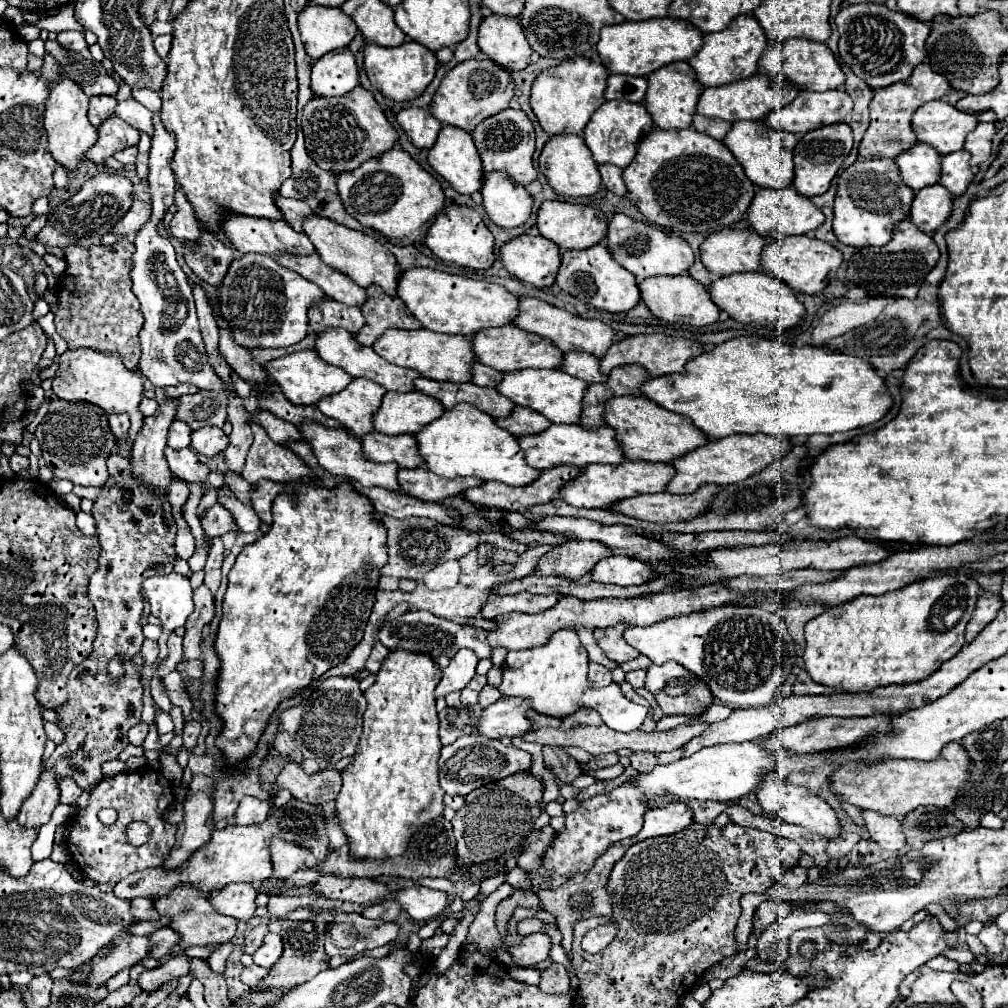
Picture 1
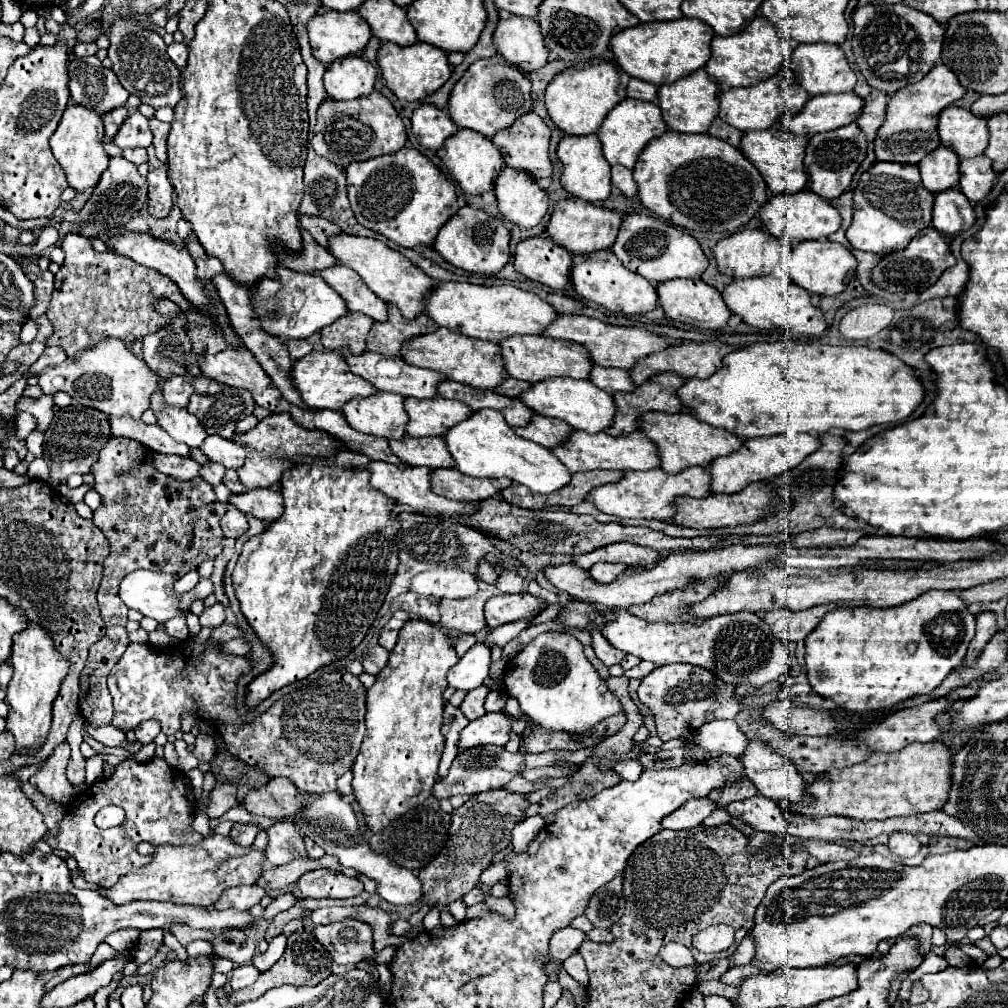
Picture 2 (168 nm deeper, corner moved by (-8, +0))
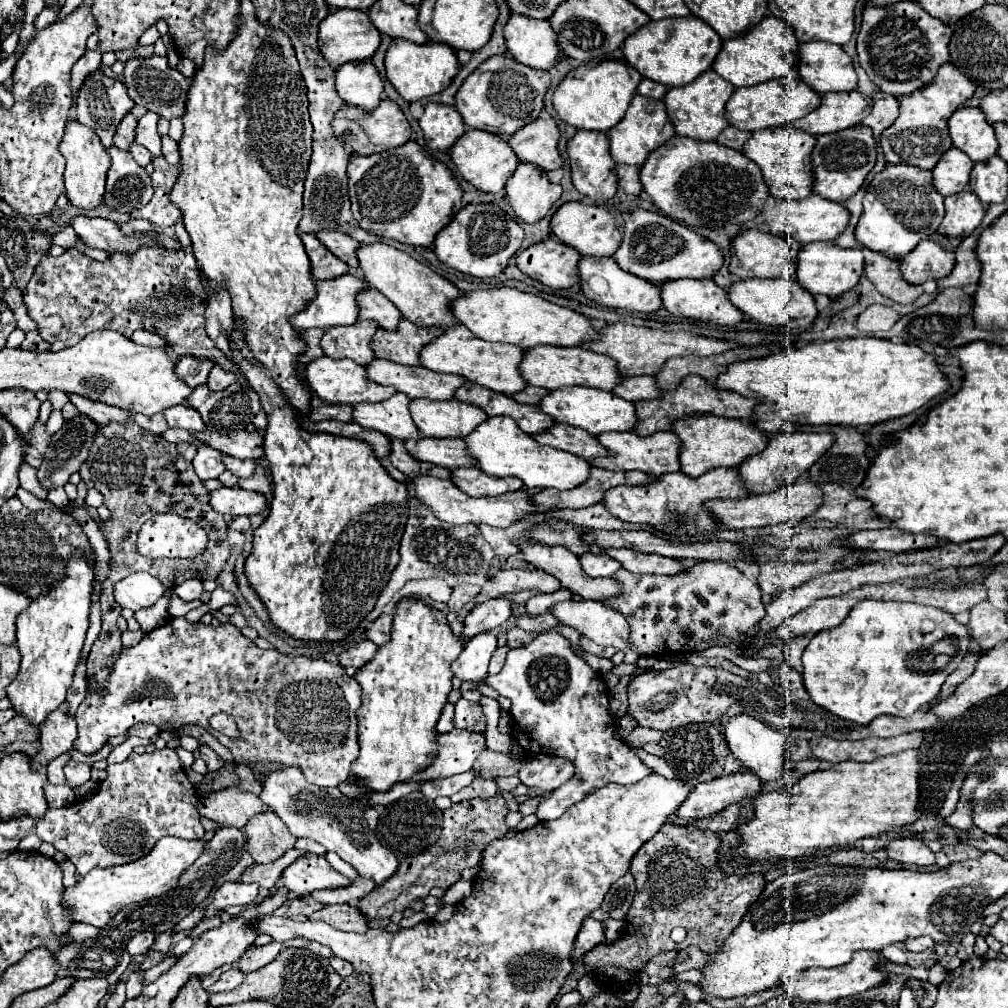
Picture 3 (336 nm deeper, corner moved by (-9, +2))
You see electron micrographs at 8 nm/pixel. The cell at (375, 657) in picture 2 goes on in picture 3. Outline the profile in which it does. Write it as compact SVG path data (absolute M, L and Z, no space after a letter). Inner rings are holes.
M365 640L358 643L357 646L353 646L351 650L343 650L339 654L339 664L341 666L355 666L355 668L359 668L361 664L369 662L375 656L377 648L378 646L373 644L373 642Z

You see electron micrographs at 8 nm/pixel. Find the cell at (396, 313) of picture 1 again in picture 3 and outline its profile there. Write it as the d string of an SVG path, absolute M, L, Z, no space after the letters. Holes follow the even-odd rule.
M401 320L397 332L385 332L379 328L371 340L371 348L377 358L391 360L405 366L421 366L419 352L423 346L431 344L437 336L443 334L443 328L419 328L409 320Z

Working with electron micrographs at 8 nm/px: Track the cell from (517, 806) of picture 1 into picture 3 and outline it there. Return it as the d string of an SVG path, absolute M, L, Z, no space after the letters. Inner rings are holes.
M501 796L489 800L473 798L443 810L443 828L437 842L431 844L429 850L423 850L407 860L401 860L397 872L389 880L385 880L385 884L373 888L367 896L359 900L357 910L367 920L389 918L393 912L403 912L411 902L427 898L433 886L447 890L451 884L459 880L459 872L463 868L477 868L481 864L481 848L485 844L499 840L509 832L509 826L505 824L507 812L509 810Z

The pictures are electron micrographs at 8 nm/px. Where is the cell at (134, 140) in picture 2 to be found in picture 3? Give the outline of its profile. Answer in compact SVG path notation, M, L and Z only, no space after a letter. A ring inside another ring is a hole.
M147 112L137 124L135 142L145 146L151 152L151 156L161 156L161 138L159 138L159 132L157 132L159 118L161 116L157 116L155 112Z

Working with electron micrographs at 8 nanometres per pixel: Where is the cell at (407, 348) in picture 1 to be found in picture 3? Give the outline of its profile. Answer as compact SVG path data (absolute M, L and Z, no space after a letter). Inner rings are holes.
M457 324L457 326L447 328L443 332L443 336L439 336L437 340L433 340L433 344L429 344L429 348L421 350L421 364L429 370L459 374L459 376L463 376L463 378L467 378L479 386L485 386L485 388L497 390L501 394L513 396L527 386L527 382L523 380L523 376L519 372L519 362L521 362L523 354L525 352L513 344L485 342L485 340L477 338L465 326Z

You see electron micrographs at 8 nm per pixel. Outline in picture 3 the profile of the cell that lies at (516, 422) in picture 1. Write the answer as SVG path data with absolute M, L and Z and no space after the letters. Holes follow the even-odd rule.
M553 424L553 428L549 432L535 434L533 438L539 440L539 444L547 444L551 448L571 452L571 454L581 456L585 460L603 458L603 456L611 454L607 448L603 448L599 444L599 440L593 434L579 430L579 428L573 428L569 424Z

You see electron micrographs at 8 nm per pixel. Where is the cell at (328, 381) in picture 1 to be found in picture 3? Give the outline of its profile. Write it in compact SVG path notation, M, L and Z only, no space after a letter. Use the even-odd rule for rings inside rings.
M321 356L317 360L313 360L311 364L307 364L305 368L305 378L309 382L309 386L315 390L315 394L331 404L357 404L357 402L383 402L389 400L393 396L393 392L397 392L391 386L381 386L373 380L369 380L367 370L359 364L355 364L353 360L333 360L329 356Z

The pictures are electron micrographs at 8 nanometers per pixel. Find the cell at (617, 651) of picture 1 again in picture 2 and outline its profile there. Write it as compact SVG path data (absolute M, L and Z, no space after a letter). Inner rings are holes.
M592 632L592 648L596 652L596 656L606 664L606 666L614 666L620 664L622 658L626 656L622 650L616 650L600 632Z

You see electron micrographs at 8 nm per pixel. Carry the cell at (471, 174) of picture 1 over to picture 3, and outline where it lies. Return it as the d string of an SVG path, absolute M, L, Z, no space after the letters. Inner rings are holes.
M467 130L451 148L451 160L455 162L457 170L461 172L461 176L473 184L477 190L483 192L499 192L505 188L507 178L515 172L515 168L519 166L519 158L515 156L513 148L509 146L507 138L497 136L497 134L489 134L483 130Z

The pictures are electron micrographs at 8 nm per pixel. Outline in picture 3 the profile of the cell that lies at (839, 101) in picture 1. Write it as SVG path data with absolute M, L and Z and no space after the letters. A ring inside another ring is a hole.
M857 90L825 94L815 112L807 114L805 118L795 120L791 126L811 136L833 134L833 132L847 130L861 124L867 112L869 112L869 102Z

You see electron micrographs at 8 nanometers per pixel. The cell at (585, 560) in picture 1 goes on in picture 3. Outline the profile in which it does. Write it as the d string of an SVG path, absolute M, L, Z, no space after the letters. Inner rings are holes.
M609 548L609 556L619 560L625 570L635 574L681 574L685 568L675 558L665 558L657 554L641 554L629 548Z

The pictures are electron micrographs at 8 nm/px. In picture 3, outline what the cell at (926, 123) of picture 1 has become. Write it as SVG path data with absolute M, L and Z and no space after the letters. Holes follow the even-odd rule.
M957 108L957 112L953 112L949 118L949 134L953 146L963 150L975 162L997 154L997 138L993 126L985 120L985 114L979 108Z

